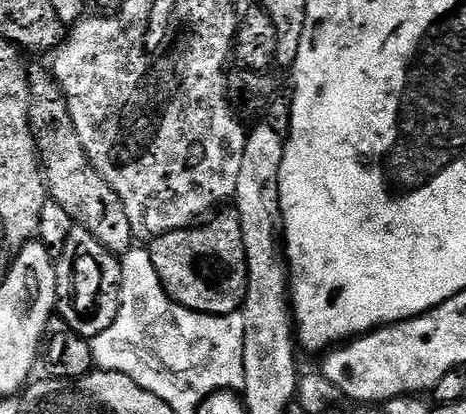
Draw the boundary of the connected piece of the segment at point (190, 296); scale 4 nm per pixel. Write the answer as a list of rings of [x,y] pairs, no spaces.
[[[234,210],[222,211],[202,225],[156,235],[149,243],[152,263],[167,296],[196,315],[233,315],[245,303],[247,254],[243,252],[239,217]]]

